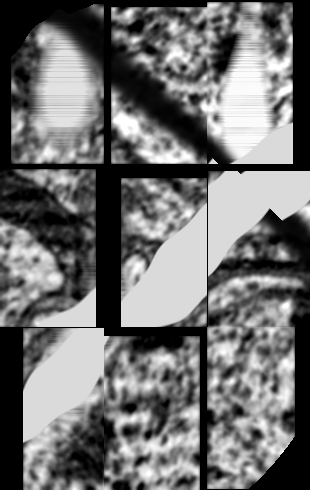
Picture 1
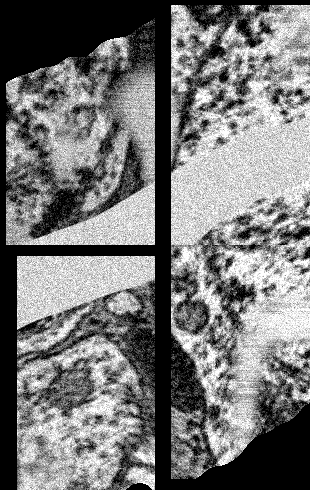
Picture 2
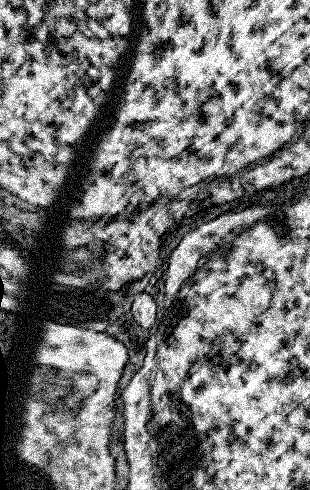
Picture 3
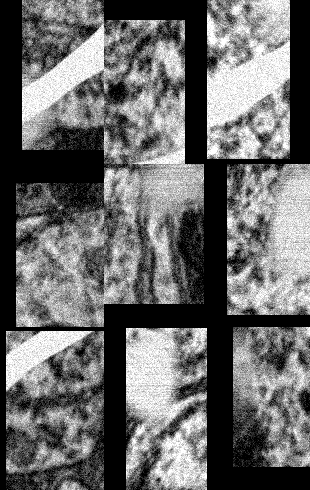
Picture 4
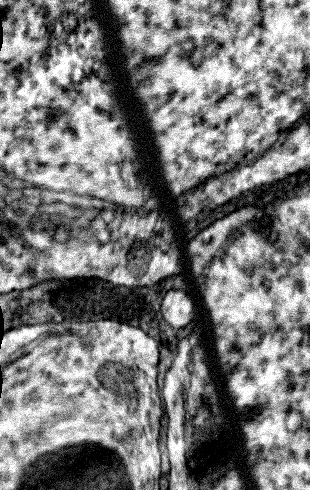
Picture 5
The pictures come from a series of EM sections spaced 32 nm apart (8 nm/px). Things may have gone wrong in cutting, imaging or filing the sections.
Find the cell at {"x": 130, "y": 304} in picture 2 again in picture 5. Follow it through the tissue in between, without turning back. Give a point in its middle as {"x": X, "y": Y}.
{"x": 175, "y": 308}

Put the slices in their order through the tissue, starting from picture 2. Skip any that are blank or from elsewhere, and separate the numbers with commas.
2, 4, 5, 1, 3

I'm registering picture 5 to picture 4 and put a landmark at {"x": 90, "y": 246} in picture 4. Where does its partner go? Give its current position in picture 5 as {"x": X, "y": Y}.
{"x": 96, "y": 358}

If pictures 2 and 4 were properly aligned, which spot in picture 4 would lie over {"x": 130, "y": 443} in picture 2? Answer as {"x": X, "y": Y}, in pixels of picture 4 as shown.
{"x": 30, "y": 237}

